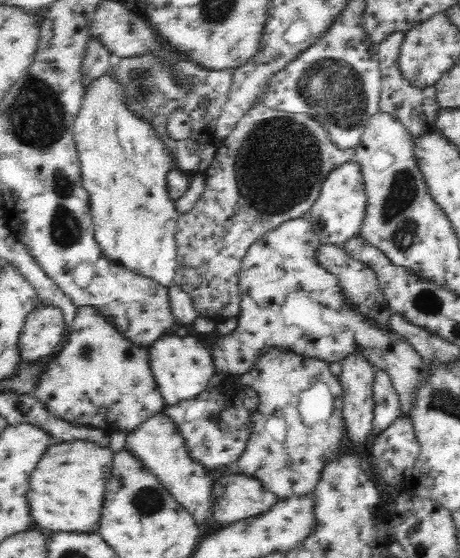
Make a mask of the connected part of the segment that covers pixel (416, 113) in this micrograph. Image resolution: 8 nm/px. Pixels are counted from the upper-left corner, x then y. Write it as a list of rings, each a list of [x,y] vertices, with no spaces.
[[[402,31],[388,34],[384,40],[380,40],[375,45],[378,55],[378,69],[380,69],[381,78],[381,103],[379,112],[390,112],[406,125],[408,132],[414,137],[419,137],[424,133],[435,132],[435,122],[439,112],[442,110],[438,104],[435,85],[429,85],[420,89],[410,86],[398,70],[398,50],[402,44]]]

